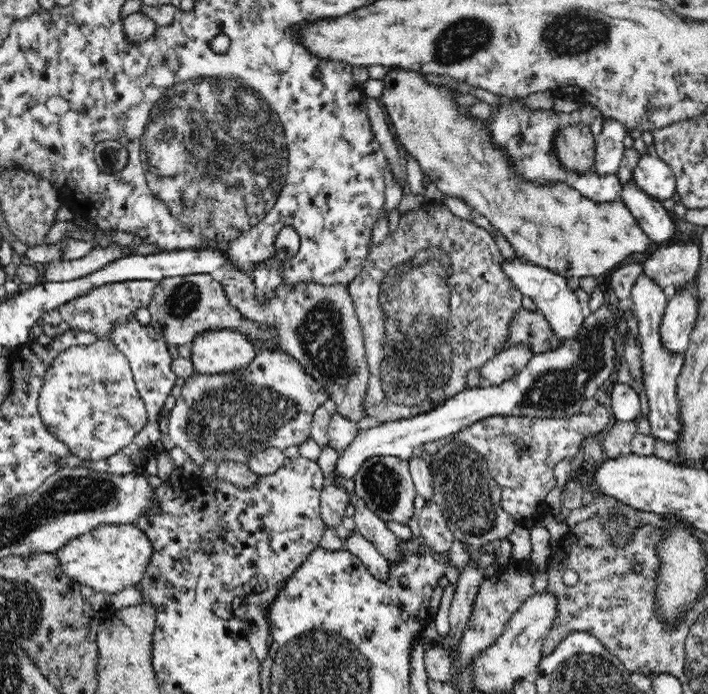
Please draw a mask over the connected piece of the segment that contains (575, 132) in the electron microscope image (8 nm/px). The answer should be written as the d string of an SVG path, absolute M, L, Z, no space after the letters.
M584 122L559 128L553 136L553 153L564 170L586 174L595 165L595 135Z

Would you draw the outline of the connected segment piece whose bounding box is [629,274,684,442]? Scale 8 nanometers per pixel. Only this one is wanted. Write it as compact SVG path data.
M646 274L636 280L635 288L631 291L630 301L638 321L638 335L641 343L642 385L648 399L649 415L647 416L652 427L652 436L663 441L678 441L684 434L684 425L680 419L678 406L677 385L678 376L684 366L684 352L670 351L660 335L660 326L667 305L666 296L662 288Z

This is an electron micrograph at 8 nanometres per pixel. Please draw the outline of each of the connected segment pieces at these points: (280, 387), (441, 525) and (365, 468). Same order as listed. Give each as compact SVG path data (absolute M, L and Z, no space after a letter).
M259 349L259 351L252 357L252 360L242 368L238 368L237 371L216 373L216 374L200 374L192 373L190 376L184 378L184 386L182 388L182 394L176 398L176 402L172 407L169 414L167 433L170 436L170 440L174 443L174 446L178 446L184 451L184 454L190 458L190 462L194 462L196 466L202 468L205 462L214 462L218 467L222 462L235 462L236 464L248 465L250 458L256 453L259 453L264 448L272 447L279 448L281 451L290 448L290 446L300 446L307 440L310 440L310 424L312 424L312 415L319 407L328 399L326 391L316 383L311 376L308 376L307 372L300 366L300 363L292 358L288 353L282 352L279 349Z
M433 501L426 502L419 513L421 537L424 543L437 553L447 553L452 548L455 536L448 529L442 511Z
M369 456L353 476L355 496L382 520L403 523L414 514L415 485L411 478L409 461L397 456Z

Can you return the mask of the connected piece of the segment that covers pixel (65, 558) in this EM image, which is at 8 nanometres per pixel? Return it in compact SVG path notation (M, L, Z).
M104 524L93 532L70 540L64 548L56 552L60 567L66 575L73 578L81 586L90 586L95 592L114 595L130 586L140 584L152 562L154 545L152 539L136 525L132 524Z

